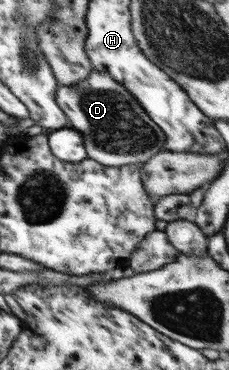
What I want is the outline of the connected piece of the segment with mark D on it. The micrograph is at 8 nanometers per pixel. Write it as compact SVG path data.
M96 69L82 81L71 86L59 86L57 102L70 119L70 127L84 135L88 158L105 167L120 167L144 163L167 145L166 133L143 108L135 95L113 75Z

